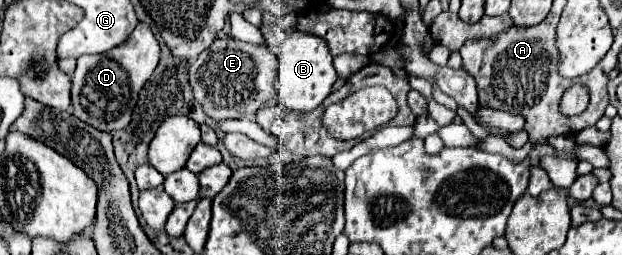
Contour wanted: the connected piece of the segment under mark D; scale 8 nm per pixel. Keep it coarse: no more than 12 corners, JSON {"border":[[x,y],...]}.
{"border":[[144,23],[122,45],[80,57],[70,111],[126,129],[160,59]]}

